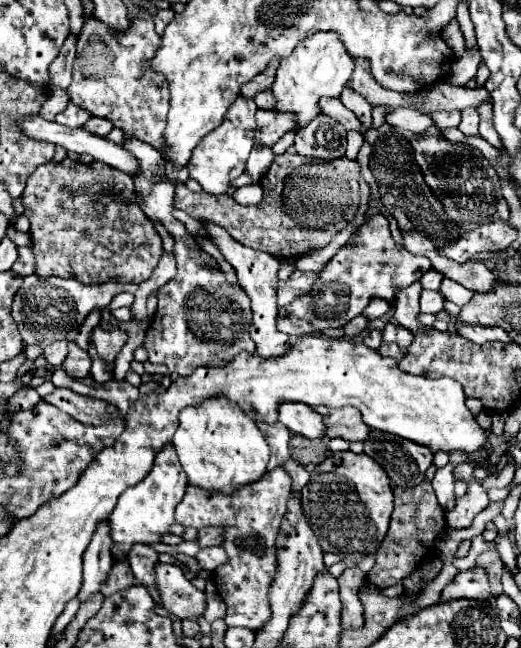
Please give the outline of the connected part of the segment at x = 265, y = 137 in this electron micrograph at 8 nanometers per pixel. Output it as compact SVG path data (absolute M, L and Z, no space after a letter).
M257 111L255 147L273 147L287 131L291 131L291 117L279 117L273 111Z

